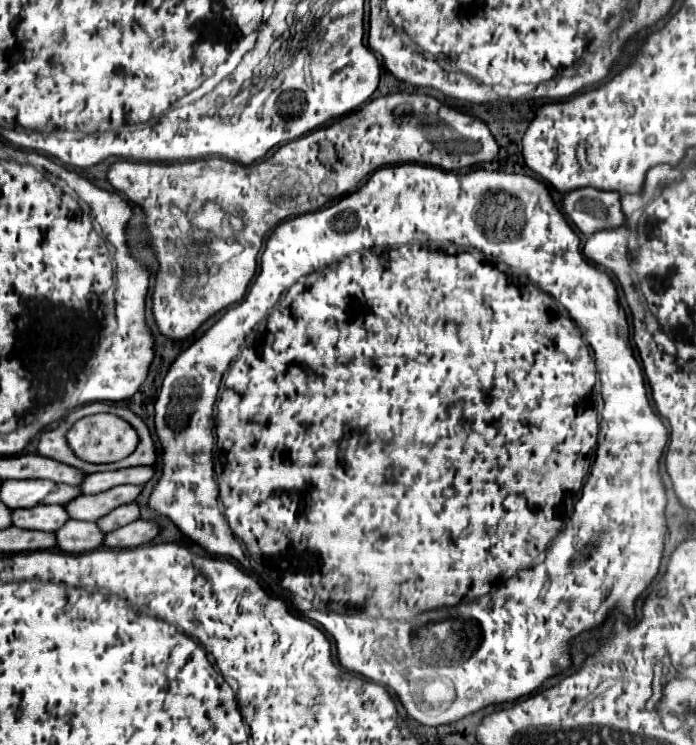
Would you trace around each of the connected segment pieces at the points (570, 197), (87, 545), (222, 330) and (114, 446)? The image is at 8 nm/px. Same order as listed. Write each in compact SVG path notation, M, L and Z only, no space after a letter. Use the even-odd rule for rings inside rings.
M578 188L562 198L564 214L580 228L582 234L594 234L600 228L624 224L620 194L598 188Z
M68 520L60 530L54 532L56 546L62 552L78 554L100 548L100 542L104 534L94 522L82 522L82 520Z
M396 164L396 166L384 166L384 168L380 168L380 170L376 170L376 172L374 172L374 174L372 174L372 176L370 176L370 178L368 178L368 182L366 182L366 184L364 184L364 186L362 186L362 188L360 188L360 190L356 190L356 192L352 192L352 194L348 194L348 196L344 196L344 198L340 198L340 202L336 202L336 204L332 204L332 206L328 206L328 208L322 208L322 210L316 210L316 212L308 212L308 214L300 214L300 216L296 216L296 218L290 218L290 220L284 220L284 222L282 222L282 224L278 224L278 226L276 226L276 228L274 228L274 232L272 232L272 234L270 234L270 238L268 238L268 240L266 240L266 250L264 250L264 252L262 252L262 264L260 264L260 274L258 274L258 276L256 276L256 282L254 282L254 284L252 284L252 286L250 286L250 290L248 290L248 294L246 294L246 298L244 298L244 302L238 302L238 304L236 304L236 306L232 306L232 308L230 308L230 310L226 310L226 312L224 312L224 316L222 316L222 318L220 318L220 320L218 320L218 322L216 322L216 324L214 324L214 326L210 326L210 328L208 328L208 330L206 330L206 332L204 332L204 334L202 334L202 336L200 336L200 338L198 338L198 340L194 340L194 344L192 344L192 346L190 346L190 348L188 348L188 350L184 350L184 352L182 352L182 354L180 354L180 356L178 356L178 358L176 358L176 360L174 360L174 364L172 364L172 366L170 366L170 372L168 372L168 374L166 374L166 378L164 378L164 384L162 384L162 390L160 390L160 396L158 396L158 400L156 400L156 418L154 418L154 420L156 420L156 432L158 432L158 440L160 440L160 444L162 444L162 450L164 450L164 474L162 474L162 476L160 476L160 480L158 480L158 484L156 484L156 488L152 488L152 492L150 492L150 498L148 498L148 506L150 506L150 508L152 508L152 510L156 510L156 512L158 512L158 514L162 514L162 516L168 516L168 518L170 518L170 520L172 520L172 522L174 522L174 524L176 524L176 526L178 526L178 528L180 528L180 532L182 532L182 534L186 534L186 536L188 536L188 538L192 538L192 540L194 540L194 542L196 542L196 544L200 544L200 546L202 546L202 548L204 548L204 550L208 550L208 552L210 552L210 554L216 554L216 556L228 556L228 558L234 558L234 560L238 560L238 562L242 562L242 566L244 566L244 570L248 570L248 572L250 572L250 574L252 574L252 566L254 566L254 570L256 570L256 574L260 574L260 576L264 576L264 582L266 582L266 584L268 584L268 588L270 588L270 590L272 590L272 594L276 594L276 596L282 596L282 598L288 598L288 600L290 600L290 602L292 602L292 604L294 604L294 606L296 606L296 608L298 608L298 610L300 610L300 612L302 612L302 614L304 614L304 616L306 616L306 618L308 618L308 620L314 620L314 622L318 622L318 624L320 624L320 626L322 626L322 628L324 628L324 630L326 630L326 632L328 632L328 634L330 634L330 636L332 636L332 638L333 638L333 639L334 639L334 641L335 641L335 644L336 644L336 651L337 651L337 659L338 659L338 661L339 661L339 663L340 663L340 664L342 664L342 666L344 666L344 669L345 669L345 670L347 670L347 671L349 671L349 672L352 672L352 673L357 673L357 674L362 674L362 676L366 676L366 678L370 678L370 680L372 680L372 682L376 682L376 684L382 684L382 686L386 686L386 688L390 688L390 690L394 690L394 692L396 692L396 696L398 696L398 698L400 698L400 702L402 702L402 706L404 706L404 708L406 708L406 712L408 712L408 716L412 716L412 718L414 718L414 720L418 720L418 722L422 722L422 724L426 724L426 726L440 726L440 724L450 724L450 722L456 722L456 720L460 720L460 718L464 718L464 716L468 716L468 714L472 714L472 712L478 712L478 710L482 710L482 708L486 708L486 706L490 706L490 704L504 704L504 702L514 702L514 700L518 700L518 698L522 698L522 696L528 696L528 694L530 694L530 692L534 692L534 690L536 690L536 688L538 688L538 686L542 686L542 684L544 684L544 682L546 682L546 680L548 680L548 678L550 678L550 676L554 676L554 674L556 674L556 672L560 672L560 670L564 670L564 668L568 668L568 666L570 666L570 656L568 656L568 640L572 640L572 638L574 638L574 636L578 636L578 634L580 634L580 632L584 632L584 630L590 630L590 628L594 628L594 626L598 626L598 624L602 624L602 622L604 622L604 618L606 618L606 616L608 616L608 612L612 612L612 610L618 610L618 612L620 612L620 614L624 614L624 616L626 616L626 618L628 618L628 620L632 620L632 618L634 618L634 602L636 602L636 598L638 598L638 596L640 596L640 594L642 594L642 592L644 592L644 588L646 588L646 586L648 586L648 584L650 584L650 582L652 582L652 578L654 578L654 576L656 576L656 574L658 574L658 568L660 568L660 560L662 560L662 550L664 550L664 536L666 536L666 522L664 522L664 506L666 506L666 492L664 492L664 484L662 484L662 480L660 480L660 474L658 474L658 462L660 462L660 456L662 456L662 450L664 450L664 446L666 446L666 440L668 440L668 432L666 432L666 428L664 428L664 424L662 424L662 422L660 422L660 418L658 418L658 416L656 416L656 414L654 414L654 412L652 412L652 408L650 408L650 402L648 402L648 398L646 398L646 386L644 386L644 378L642 378L642 370L640 370L640 366L638 366L638 362L636 362L636 360L634 360L634 356L632 356L632 348L630 348L630 344L628 344L628 322L626 322L626 314L624 314L624 310L622 310L622 308L620 308L620 306L618 306L618 294L616 294L616 288L614 288L614 282L612 282L612 280L610 280L610 276L608 276L608 274L606 274L606 272L602 272L602 270L598 270L598 268L596 268L596 266L594 266L594 264L592 264L592 262L588 262L588 260L586 260L586 258L584 258L584 254L580 254L580 238L578 238L578 236L576 236L576 234L574 234L574 230L572 230L572 228L570 228L570 224L568 224L568 222L566 222L566 218L564 218L564 214L562 214L562 212L560 212L560 210L558 210L558 208L556 208L556 206L554 206L554 202L552 202L552 198L550 198L550 192L548 192L548 188L546 188L546 184L542 184L542 182L538 182L538 180L536 180L536 178L530 178L530 176L524 176L524 174L506 174L506 172L488 172L488 170L474 170L474 172L468 172L468 174L454 174L454 172L444 172L444 170L440 170L440 168L432 168L432 166L422 166L422 164ZM596 368L598 368L598 374L600 374L600 380L602 380L602 398L603 398L603 400L604 400L604 410L602 410L602 419L601 419L601 420L600 420L600 446L598 446L598 434L596 434L596 432L598 432L598 412L596 412L596 408L594 408L594 402L592 402L592 388L594 388L594 384L596 384ZM216 400L218 400L218 406L216 406L216 414L214 414L214 442L212 442L212 410L214 410L214 402L216 402ZM216 486L218 486L218 498L220 498L220 502L222 502L222 508L224 508L224 514L222 514L222 510L220 510L220 504L218 504L218 498L216 498ZM446 614L448 614L448 616L452 616L452 620L454 620L454 622L452 622L452 624L450 624L450 628L452 628L452 630L444 630L444 628L442 628L442 618L444 618L444 616L446 616ZM442 642L446 642L446 646L450 646L450 644L452 644L452 646L456 646L456 648L458 648L458 650L460 650L460 648L462 648L462 650L460 650L460 654L456 654L456 658L458 658L458 656L460 656L460 658L458 658L458 660L456 660L456 658L452 658L452 660L448 660L448 662L446 662L446 660L444 660L444 658L448 658L448 648L446 648L446 654L444 654L444 648L440 648L440 646L442 646Z
M100 413L74 422L74 426L70 426L66 432L66 442L80 460L93 464L107 464L132 454L138 442L138 434L126 420L118 418L116 414Z

